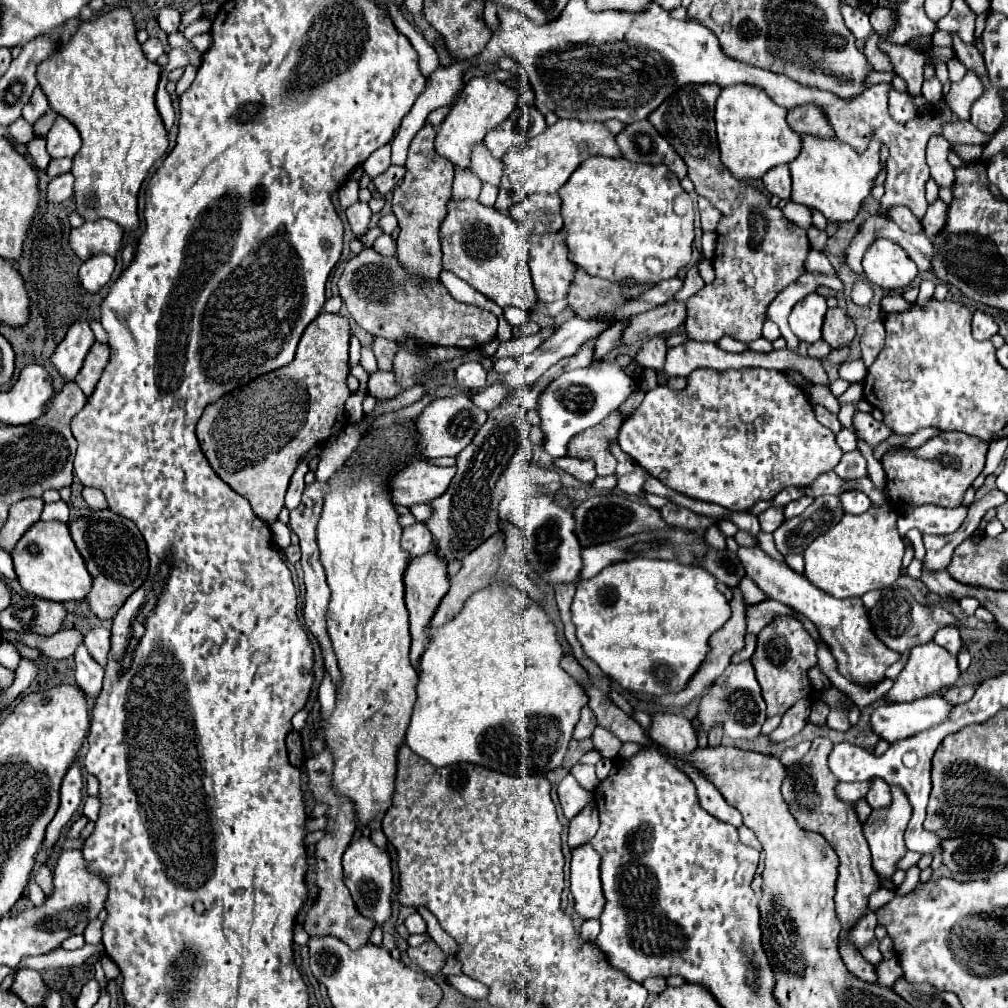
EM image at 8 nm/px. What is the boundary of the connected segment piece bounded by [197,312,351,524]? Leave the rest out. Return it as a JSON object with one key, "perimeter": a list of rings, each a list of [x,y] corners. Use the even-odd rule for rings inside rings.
{"perimeter":[[[321,312],[319,320],[303,332],[299,342],[299,352],[295,354],[295,360],[287,364],[287,368],[277,368],[275,372],[263,374],[255,380],[251,380],[247,386],[241,386],[213,404],[209,404],[197,424],[197,438],[201,444],[201,450],[205,458],[209,460],[215,474],[225,480],[237,494],[249,500],[253,512],[257,518],[261,518],[267,524],[273,524],[277,520],[277,514],[283,508],[283,498],[289,488],[291,476],[301,464],[301,460],[307,458],[307,454],[321,442],[329,440],[337,434],[337,422],[339,430],[345,428],[349,422],[345,418],[345,400],[351,396],[347,386],[349,376],[349,320],[341,314],[329,314]]]}

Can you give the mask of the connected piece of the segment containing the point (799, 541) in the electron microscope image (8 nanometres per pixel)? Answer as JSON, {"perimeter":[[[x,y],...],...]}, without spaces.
{"perimeter":[[[819,496],[813,504],[795,518],[785,520],[775,532],[775,546],[777,550],[787,554],[803,554],[803,550],[829,528],[833,528],[843,516],[843,508],[837,496]]]}

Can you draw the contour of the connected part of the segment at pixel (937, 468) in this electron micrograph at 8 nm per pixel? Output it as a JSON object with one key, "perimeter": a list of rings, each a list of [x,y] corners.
{"perimeter":[[[945,432],[927,440],[919,448],[891,448],[883,454],[881,466],[887,476],[889,506],[897,514],[907,514],[923,504],[937,504],[955,508],[963,504],[965,490],[981,474],[985,466],[987,442],[971,438],[963,432]]]}

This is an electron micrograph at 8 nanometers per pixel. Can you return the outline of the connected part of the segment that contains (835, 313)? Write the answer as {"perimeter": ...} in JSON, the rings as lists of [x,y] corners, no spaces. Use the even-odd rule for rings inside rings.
{"perimeter":[[[831,308],[823,322],[823,340],[831,348],[841,348],[851,344],[855,336],[855,322],[841,308]]]}

